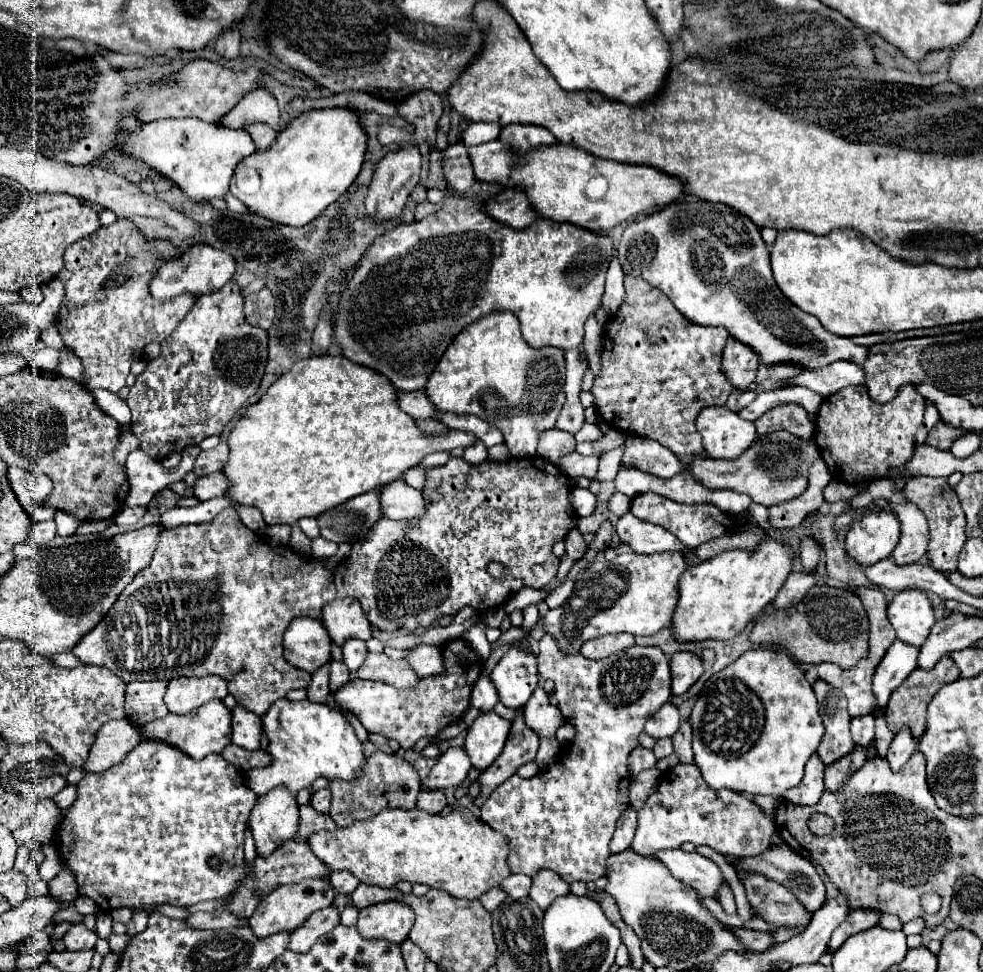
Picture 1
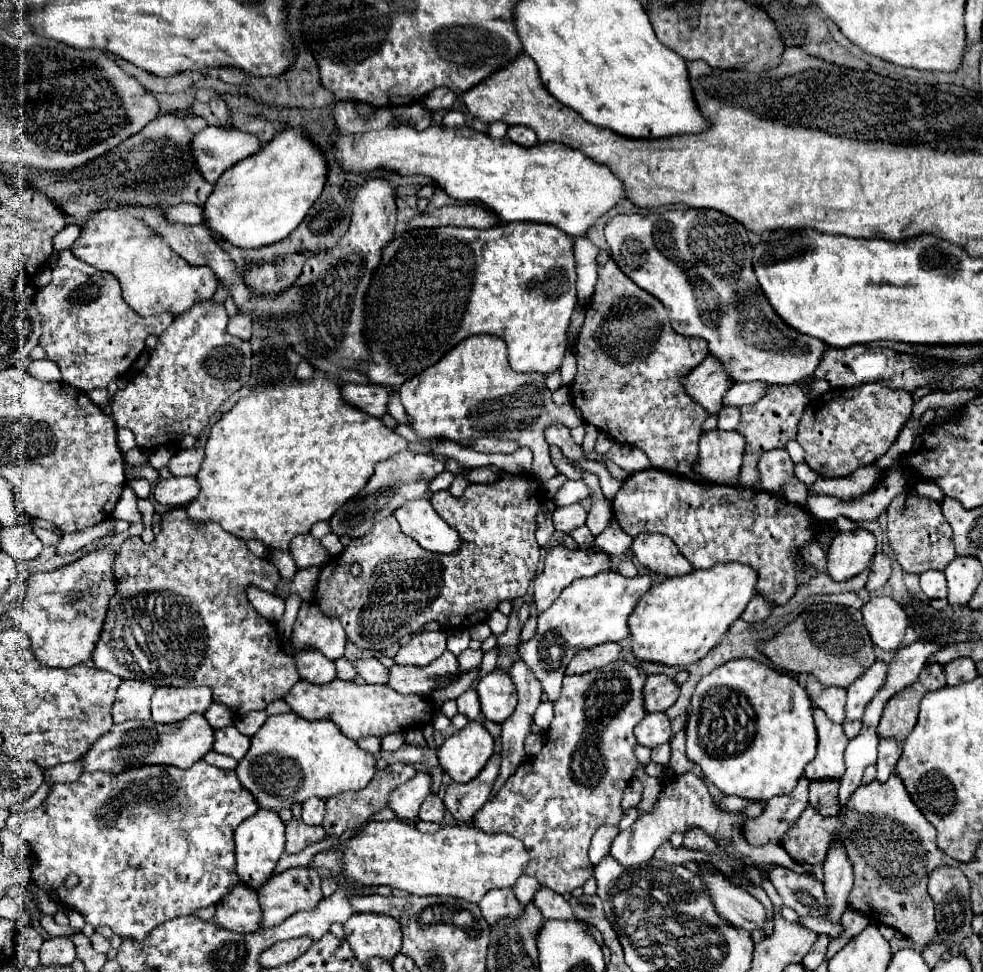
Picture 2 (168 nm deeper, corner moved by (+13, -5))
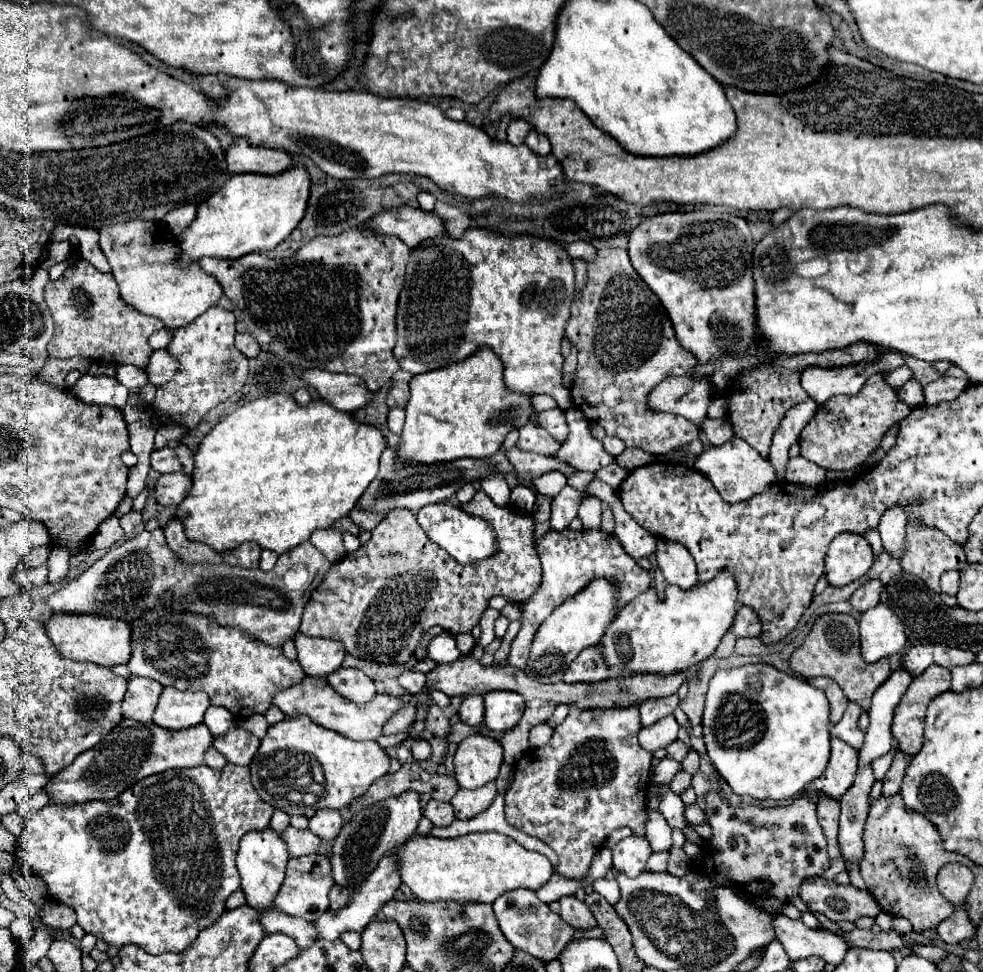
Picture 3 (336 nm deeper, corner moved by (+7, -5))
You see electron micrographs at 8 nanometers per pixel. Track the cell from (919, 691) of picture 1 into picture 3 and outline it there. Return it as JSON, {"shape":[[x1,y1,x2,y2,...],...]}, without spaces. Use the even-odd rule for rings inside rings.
{"shape":[[929,666,921,676,913,678,909,690,903,694,901,702,897,704,895,708,895,718,893,718,893,724,891,724,891,732,893,732,893,738,895,742,899,744,899,748,913,756,919,752,919,748,923,746,923,720,925,720,925,710,927,710,927,704,931,698,935,698,937,694,941,692,947,692,949,690,949,684,951,684,951,674,947,668,943,666]]}

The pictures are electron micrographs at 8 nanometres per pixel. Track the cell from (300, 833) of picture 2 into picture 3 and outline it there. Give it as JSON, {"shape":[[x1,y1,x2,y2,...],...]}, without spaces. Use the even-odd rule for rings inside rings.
{"shape":[[285,828,281,832,281,838,287,842,289,848,289,856,305,856,305,854,315,854,321,840,319,836,315,836,309,828,299,830,299,828]]}

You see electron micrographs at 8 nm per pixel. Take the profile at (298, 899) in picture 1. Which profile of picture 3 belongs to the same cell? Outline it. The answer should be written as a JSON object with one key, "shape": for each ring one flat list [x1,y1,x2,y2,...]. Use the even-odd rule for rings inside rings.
{"shape":[[311,854,311,856,301,856,301,858,291,858,287,864,287,874,281,884,281,890,277,892,273,906,289,916,303,918,303,920,317,920,327,908,329,908,329,890,333,886,333,876,331,876,331,864,329,858,323,854]]}

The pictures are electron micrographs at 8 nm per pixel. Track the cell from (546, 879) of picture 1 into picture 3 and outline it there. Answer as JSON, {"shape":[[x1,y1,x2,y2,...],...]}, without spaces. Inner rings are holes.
{"shape":[[563,896,557,902,559,902,559,916,567,924,573,924,573,928,595,928,595,918,581,900,577,900,575,896]]}

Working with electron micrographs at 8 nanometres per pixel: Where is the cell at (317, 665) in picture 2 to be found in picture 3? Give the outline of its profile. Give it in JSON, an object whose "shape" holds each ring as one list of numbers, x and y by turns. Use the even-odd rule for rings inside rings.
{"shape":[[337,668,337,672,331,672,331,676,327,676,327,682,341,696,357,704,369,702,377,692,373,682,361,670,355,670,355,668]]}

